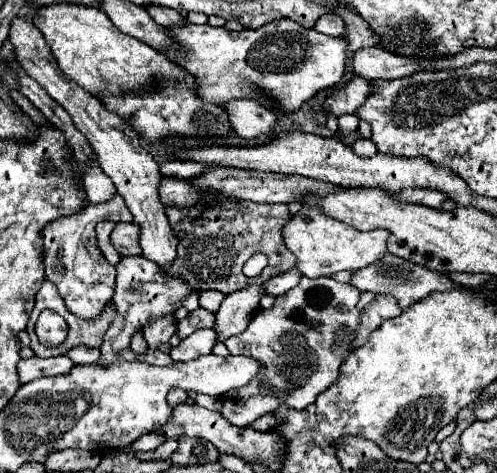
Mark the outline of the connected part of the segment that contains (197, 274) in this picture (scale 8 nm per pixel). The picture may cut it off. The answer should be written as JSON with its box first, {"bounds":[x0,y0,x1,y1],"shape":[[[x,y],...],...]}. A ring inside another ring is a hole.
{"bounds":[162,200,296,294],"shape":[[[226,200],[224,204],[206,206],[186,206],[166,208],[166,216],[174,230],[182,230],[184,238],[178,238],[178,256],[168,266],[162,268],[166,276],[182,278],[192,286],[194,292],[218,290],[222,294],[238,292],[250,284],[262,284],[272,276],[284,274],[296,266],[294,254],[282,242],[282,226],[288,222],[290,212],[286,204],[256,204],[250,200]],[[256,254],[268,254],[270,264],[256,278],[242,274],[244,262]]]}

